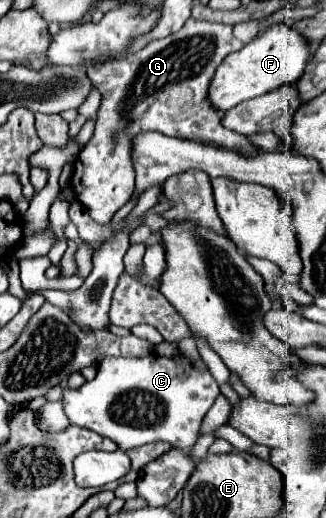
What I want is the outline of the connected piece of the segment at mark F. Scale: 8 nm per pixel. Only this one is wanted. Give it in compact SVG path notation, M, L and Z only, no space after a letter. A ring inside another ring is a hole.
M284 23L272 25L262 35L252 39L240 51L230 53L220 63L220 67L216 69L216 75L210 83L208 101L216 111L228 111L228 109L236 107L238 103L266 95L280 85L296 83L300 79L300 75L304 73L304 65L306 65L308 57L310 57L308 43L296 29L292 29L290 25L284 25Z

